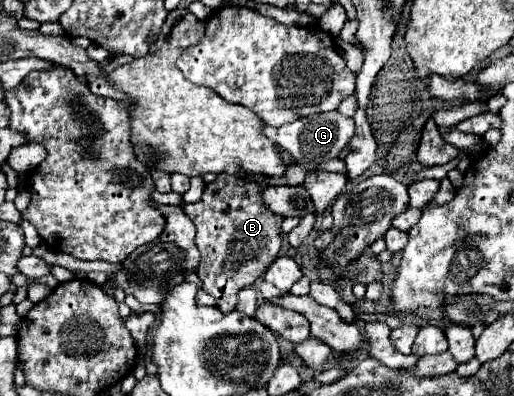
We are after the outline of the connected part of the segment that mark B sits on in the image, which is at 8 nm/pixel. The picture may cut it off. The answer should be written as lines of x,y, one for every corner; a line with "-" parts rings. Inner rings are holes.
223,173
213,183
209,183
205,187
203,197
197,203
183,207
185,215
197,227
195,243
201,251
201,265
197,269
197,275
203,283
203,289
209,295
215,297
217,307
223,313
231,313
231,311
237,309
237,293
243,287
253,285
261,277
261,269
267,269
277,259
277,253
281,249
281,221
283,221
283,217
277,217
275,213
269,213
265,209
265,205
261,205
261,199
257,197
257,193
261,193
263,187
265,185
243,181
243,175

